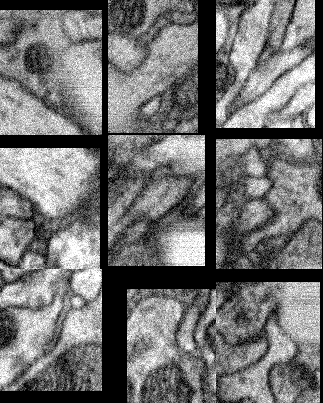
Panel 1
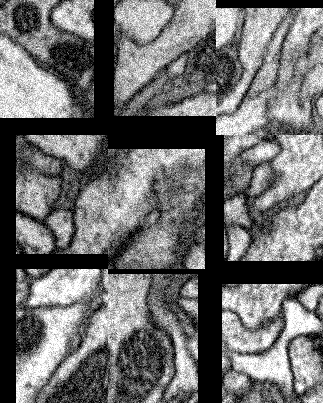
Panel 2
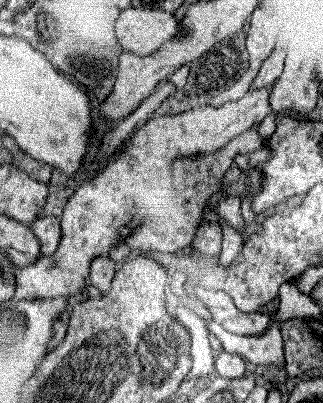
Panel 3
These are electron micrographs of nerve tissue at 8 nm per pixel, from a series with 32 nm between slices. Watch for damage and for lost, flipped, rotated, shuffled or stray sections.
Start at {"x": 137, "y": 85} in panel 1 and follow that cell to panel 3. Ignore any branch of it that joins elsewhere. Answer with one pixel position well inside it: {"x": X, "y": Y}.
{"x": 209, "y": 21}

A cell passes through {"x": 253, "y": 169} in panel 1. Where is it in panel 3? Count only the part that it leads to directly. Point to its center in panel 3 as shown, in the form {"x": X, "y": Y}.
{"x": 267, "y": 128}

